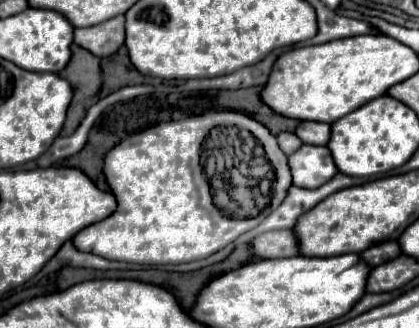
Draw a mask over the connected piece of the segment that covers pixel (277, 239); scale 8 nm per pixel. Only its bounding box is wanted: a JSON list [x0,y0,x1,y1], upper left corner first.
[251,229,299,259]

